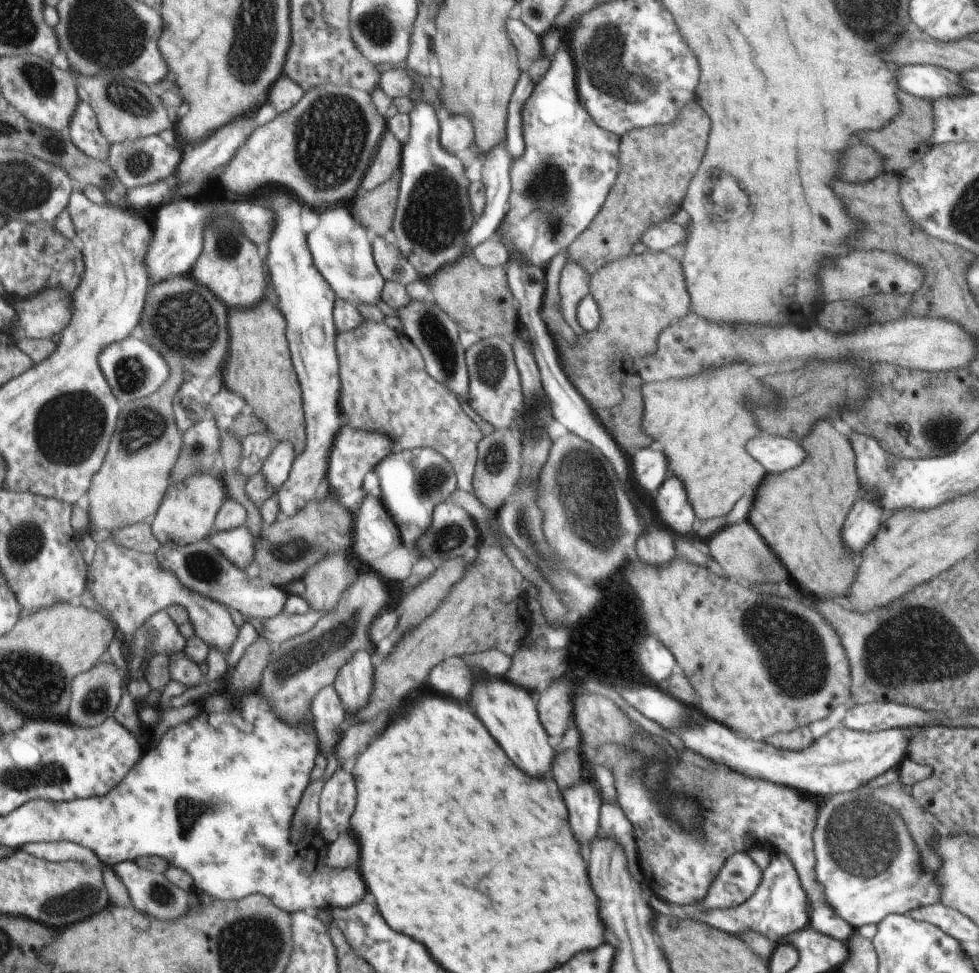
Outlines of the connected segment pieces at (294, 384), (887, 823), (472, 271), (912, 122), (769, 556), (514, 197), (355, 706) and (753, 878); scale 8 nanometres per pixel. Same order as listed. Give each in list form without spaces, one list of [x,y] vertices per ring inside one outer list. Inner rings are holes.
[[[267,299],[254,308],[230,310],[232,356],[224,371],[225,386],[242,394],[266,425],[266,431],[277,435],[278,442],[292,441],[297,454],[309,445],[309,430],[305,411],[304,387],[292,362],[288,342],[288,318]]]
[[[870,789],[822,796],[822,814],[816,830],[816,873],[824,887],[827,901],[836,914],[857,930],[864,924],[878,924],[889,914],[908,915],[918,907],[941,902],[942,885],[936,871],[926,869],[921,861],[921,850],[901,814],[884,801],[873,797]]]
[[[468,253],[457,258],[448,265],[438,269],[432,276],[425,279],[430,286],[434,304],[448,313],[455,322],[465,328],[476,332],[480,338],[490,335],[502,335],[509,337],[512,333],[513,323],[516,323],[516,300],[513,297],[512,288],[509,286],[508,274],[505,266],[487,267],[472,254]]]
[[[898,88],[898,101],[900,102],[900,112],[894,121],[884,126],[884,130],[876,132],[866,132],[860,134],[862,140],[866,140],[874,150],[877,150],[882,158],[888,157],[890,164],[886,164],[886,172],[899,172],[908,168],[917,160],[920,160],[926,149],[931,149],[936,144],[929,144],[929,139],[934,131],[933,103],[926,101],[920,96],[910,94],[904,88]]]
[[[748,520],[724,526],[705,541],[704,547],[707,549],[709,556],[723,568],[724,575],[733,580],[746,585],[756,584],[756,582],[774,585],[782,582],[782,580],[788,581],[789,572]]]
[[[570,47],[560,49],[551,56],[551,65],[533,90],[522,109],[525,149],[520,158],[511,160],[507,214],[499,226],[501,232],[496,232],[495,236],[507,246],[509,258],[513,252],[519,252],[527,263],[545,270],[550,260],[556,254],[565,252],[593,224],[594,217],[600,212],[616,182],[620,136],[598,128],[580,101],[576,60]]]
[[[358,651],[338,675],[334,685],[350,717],[354,717],[369,703],[375,686],[375,667],[373,653]]]
[[[746,852],[734,853],[718,873],[702,905],[707,909],[732,908],[746,902],[759,887],[763,869]]]

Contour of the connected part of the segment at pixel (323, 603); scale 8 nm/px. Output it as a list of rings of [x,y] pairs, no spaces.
[[[342,552],[326,557],[316,568],[304,576],[307,584],[305,597],[311,610],[331,613],[337,609],[347,588],[352,582],[348,578],[351,566]]]

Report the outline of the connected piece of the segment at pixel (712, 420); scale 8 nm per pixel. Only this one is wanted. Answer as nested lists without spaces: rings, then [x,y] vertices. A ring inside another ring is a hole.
[[[746,362],[722,365],[720,369],[706,369],[705,373],[693,377],[668,379],[645,383],[641,388],[644,395],[645,412],[643,423],[645,433],[655,441],[664,444],[662,451],[669,462],[670,475],[676,475],[685,484],[687,497],[700,520],[723,516],[746,492],[756,488],[764,478],[764,468],[746,450],[746,443],[758,436],[760,428],[755,416],[748,412],[752,402],[762,406],[774,406],[776,396],[760,382],[760,378],[750,376],[750,366]]]

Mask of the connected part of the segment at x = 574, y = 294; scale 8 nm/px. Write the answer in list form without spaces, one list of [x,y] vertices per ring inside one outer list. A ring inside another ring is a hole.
[[[566,263],[559,278],[560,310],[564,320],[576,335],[586,331],[578,324],[576,309],[578,303],[589,294],[591,276],[576,263]]]

